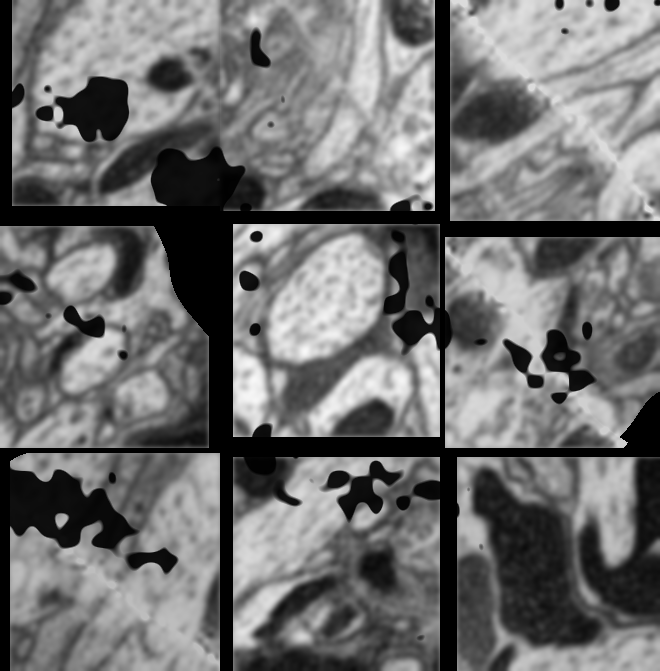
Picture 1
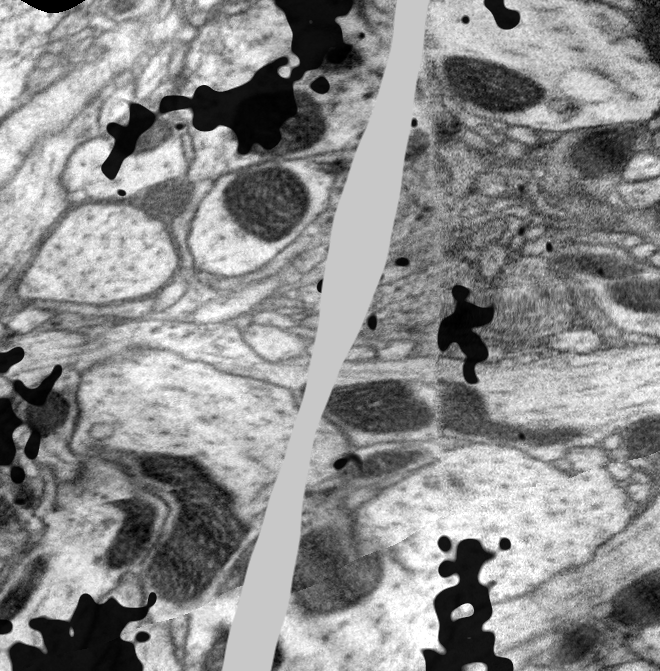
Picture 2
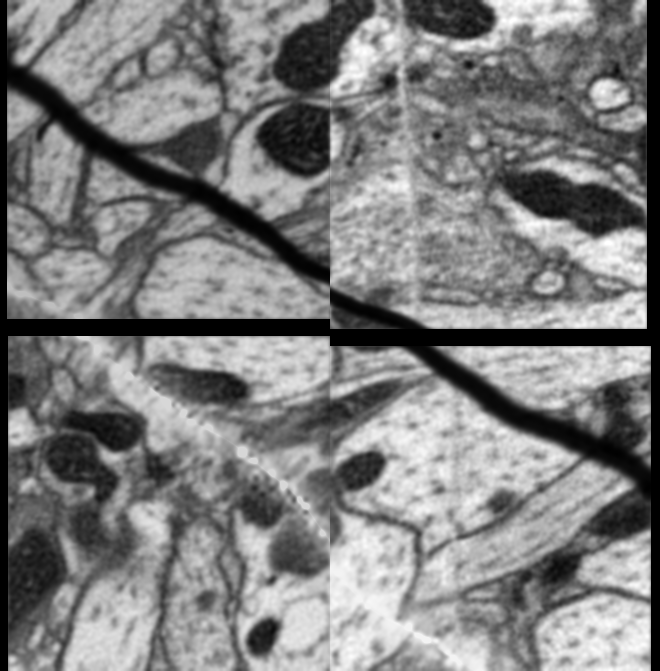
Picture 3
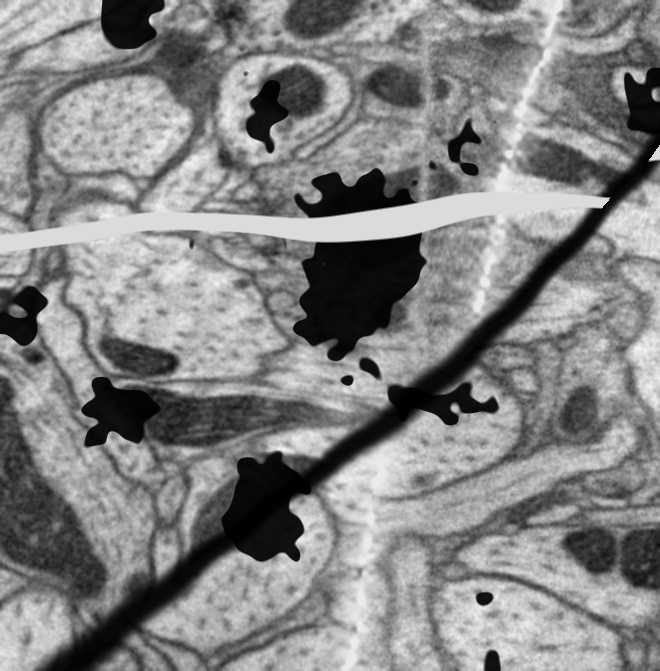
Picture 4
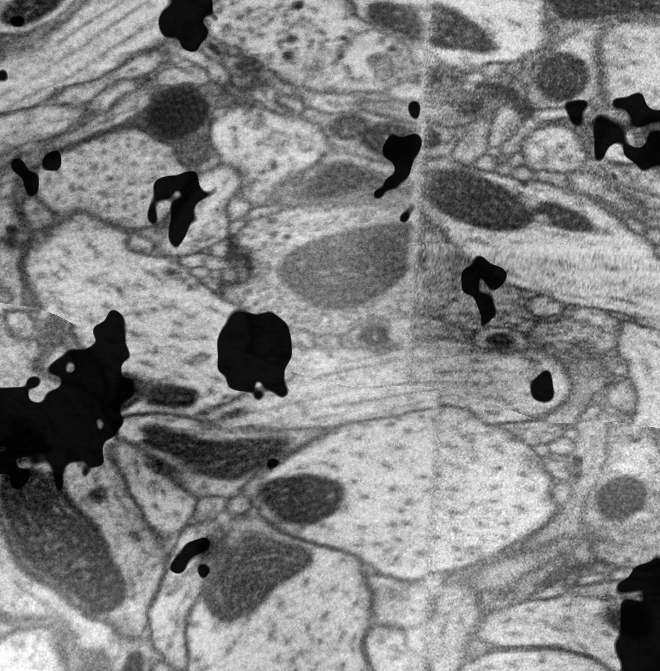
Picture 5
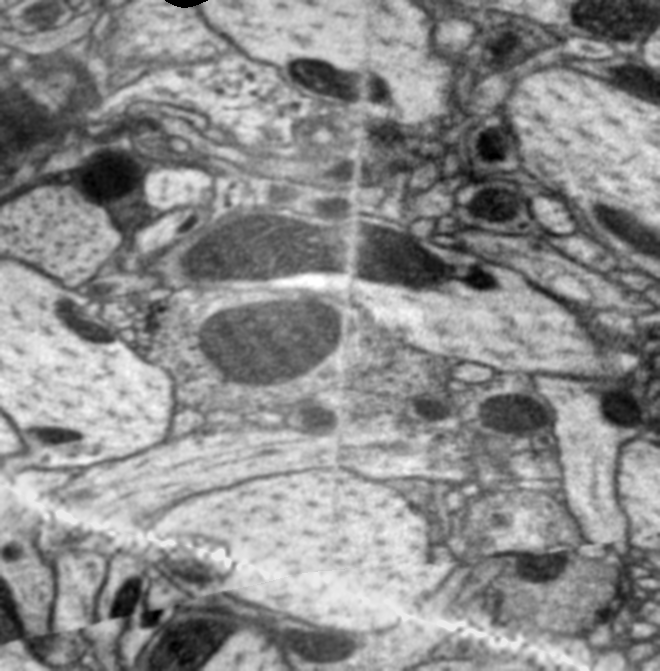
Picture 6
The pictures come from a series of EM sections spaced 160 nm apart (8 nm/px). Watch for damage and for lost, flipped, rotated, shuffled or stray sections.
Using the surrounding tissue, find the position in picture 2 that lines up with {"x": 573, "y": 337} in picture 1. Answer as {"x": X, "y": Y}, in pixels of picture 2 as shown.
{"x": 198, "y": 41}

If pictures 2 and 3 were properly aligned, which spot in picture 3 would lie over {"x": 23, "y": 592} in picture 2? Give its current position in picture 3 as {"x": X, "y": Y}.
{"x": 110, "y": 537}

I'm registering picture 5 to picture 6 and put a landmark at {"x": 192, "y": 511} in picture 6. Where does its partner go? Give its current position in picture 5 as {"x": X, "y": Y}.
{"x": 293, "y": 455}

